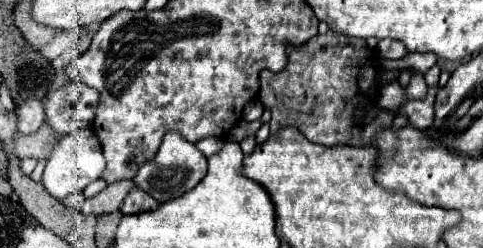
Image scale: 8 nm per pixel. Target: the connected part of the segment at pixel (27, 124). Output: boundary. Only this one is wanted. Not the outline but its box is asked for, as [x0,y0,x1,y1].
[16,99,44,135]

